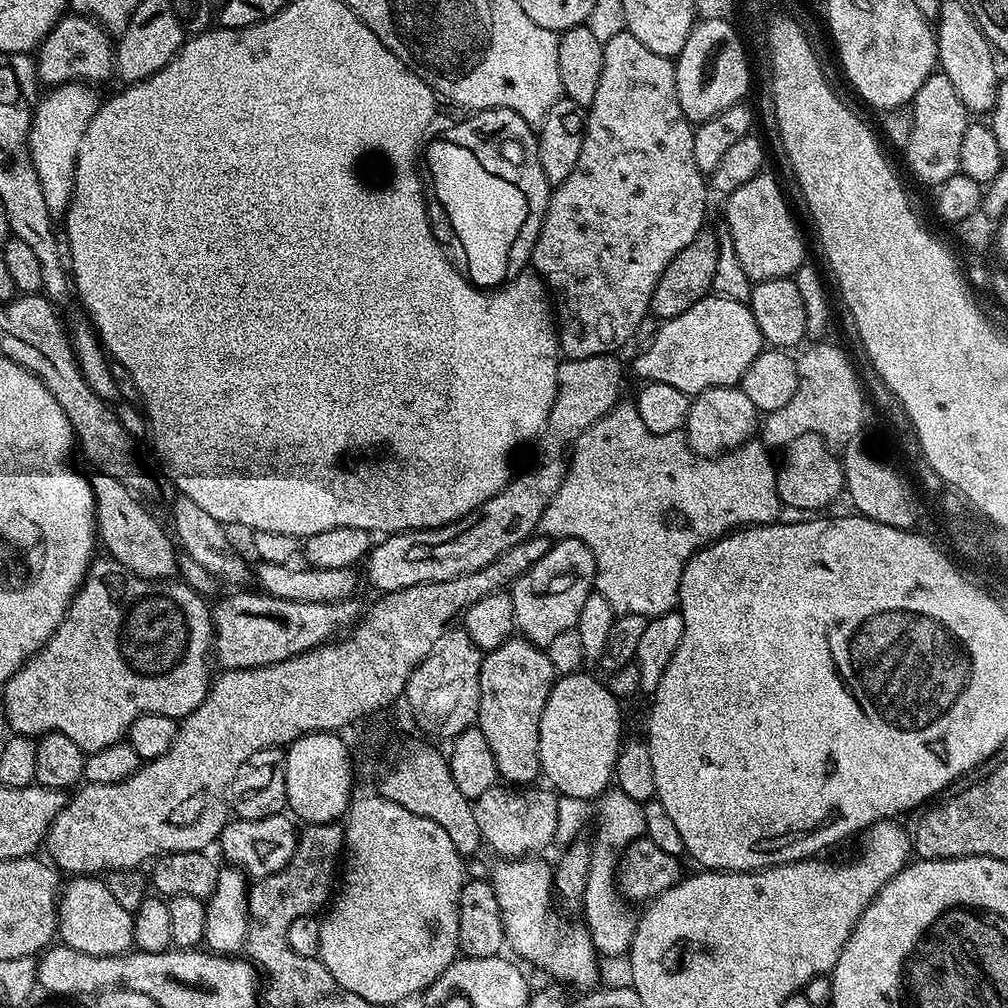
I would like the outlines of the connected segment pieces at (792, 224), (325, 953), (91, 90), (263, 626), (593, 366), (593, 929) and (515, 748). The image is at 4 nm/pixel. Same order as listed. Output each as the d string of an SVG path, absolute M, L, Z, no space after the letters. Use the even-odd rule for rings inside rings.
M769 174L750 178L746 186L727 193L728 228L727 235L732 237L734 250L738 250L738 262L746 270L753 282L778 280L791 277L805 263L804 240L796 229L796 220L784 201L780 184Z
M373 794L373 796L357 795L348 805L346 823L344 824L344 847L346 859L342 864L342 883L339 885L330 907L323 913L320 920L319 960L324 963L326 970L341 986L354 994L358 994L358 998L366 998L366 1002L370 1002L373 1006L396 1004L399 1000L414 995L415 992L416 995L423 993L424 989L438 978L438 974L442 974L442 970L446 970L446 966L450 966L452 961L457 959L460 952L458 910L460 909L460 892L466 883L466 875L464 876L465 861L462 859L460 851L456 849L454 842L450 842L446 830L442 830L442 826L438 826L438 822L430 822L430 818L410 814L410 810L406 810L406 806L398 806L398 802L388 800L379 794Z
M83 82L61 84L45 92L48 93L34 104L32 125L28 131L28 153L42 186L46 210L53 218L60 218L67 213L72 201L78 146L82 146L86 126L90 126L102 100L96 97L97 89L93 85Z
M248 590L233 591L233 596L220 600L211 609L212 623L214 625L214 660L221 665L221 669L229 668L261 668L278 662L286 662L298 654L319 644L327 644L333 638L347 633L362 616L362 604L359 599L339 600L323 604L322 602L290 602L282 598L266 596L259 591Z
M609 354L565 359L561 363L552 413L548 415L548 421L538 437L540 449L536 452L536 465L526 469L521 476L513 475L497 496L449 524L385 535L381 539L384 541L381 544L379 541L366 557L368 580L377 588L377 593L397 592L410 586L433 584L482 570L482 566L494 562L498 554L510 550L510 546L518 546L518 542L533 535L540 527L540 519L550 498L564 481L565 449L575 444L590 425L611 412L621 399L624 368L618 357Z
M618 790L605 791L604 795L599 797L599 804L600 809L596 812L596 837L590 840L592 869L588 875L588 891L584 893L582 901L585 916L583 919L601 957L623 957L632 947L636 920L624 913L622 905L615 904L616 896L618 897L617 872L625 848L629 848L635 840L644 836L644 805L634 802L634 798L629 798L627 794L622 794Z
M509 638L492 652L483 653L480 662L480 697L476 724L482 730L482 734L486 734L486 742L494 754L494 762L498 762L499 779L509 785L528 786L535 781L532 780L535 776L541 775L538 726L542 722L542 710L557 676L547 651L523 638Z

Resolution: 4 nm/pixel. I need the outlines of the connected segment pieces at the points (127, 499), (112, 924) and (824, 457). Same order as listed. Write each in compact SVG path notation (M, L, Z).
M96 474L91 477L90 483L92 493L96 496L98 540L102 548L108 551L105 553L111 559L117 560L127 572L131 572L133 576L140 576L144 580L167 580L175 577L178 572L178 548L169 531L166 532L163 526L136 501L139 499L122 482L103 474Z
M76 874L63 885L58 897L58 940L90 955L122 955L133 947L133 913L122 910L122 905L110 894L103 879L92 874Z
M802 434L802 438L794 438L787 448L783 449L784 461L779 461L776 477L776 489L783 505L800 510L818 510L832 503L844 487L844 467L841 457L835 456L827 440L818 434Z

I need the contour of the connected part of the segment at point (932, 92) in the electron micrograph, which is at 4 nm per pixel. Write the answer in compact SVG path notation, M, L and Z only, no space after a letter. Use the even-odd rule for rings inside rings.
M937 70L926 82L922 82L922 90L912 99L914 114L914 134L910 134L910 142L906 149L908 168L924 184L939 186L946 178L960 172L960 151L962 150L962 134L966 134L970 123L970 113L958 98L958 90L954 90L954 82Z

